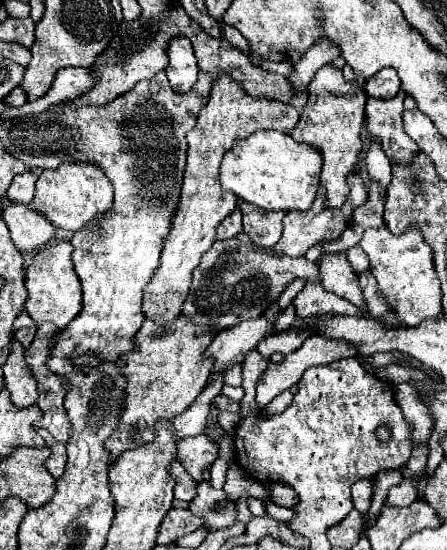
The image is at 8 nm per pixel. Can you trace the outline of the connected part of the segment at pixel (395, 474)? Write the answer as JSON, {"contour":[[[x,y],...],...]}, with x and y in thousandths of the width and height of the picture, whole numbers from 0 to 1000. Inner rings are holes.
{"contour":[[[866,855],[866,858],[848,858],[848,862],[830,865],[830,876],[834,876],[834,905],[830,905],[826,938],[834,945],[852,931],[870,887],[879,887],[884,880],[897,880],[897,873],[902,873],[902,858],[897,855]]]}

